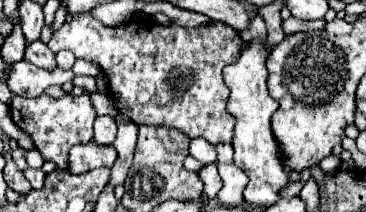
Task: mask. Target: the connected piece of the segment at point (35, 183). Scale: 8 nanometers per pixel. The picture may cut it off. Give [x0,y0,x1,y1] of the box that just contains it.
[23,168,45,190]

